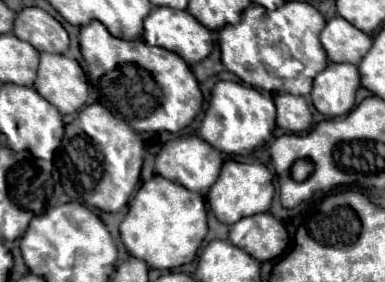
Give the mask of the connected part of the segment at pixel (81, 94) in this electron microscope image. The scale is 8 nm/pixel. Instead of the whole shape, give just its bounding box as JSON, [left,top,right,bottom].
[34,53,90,113]

